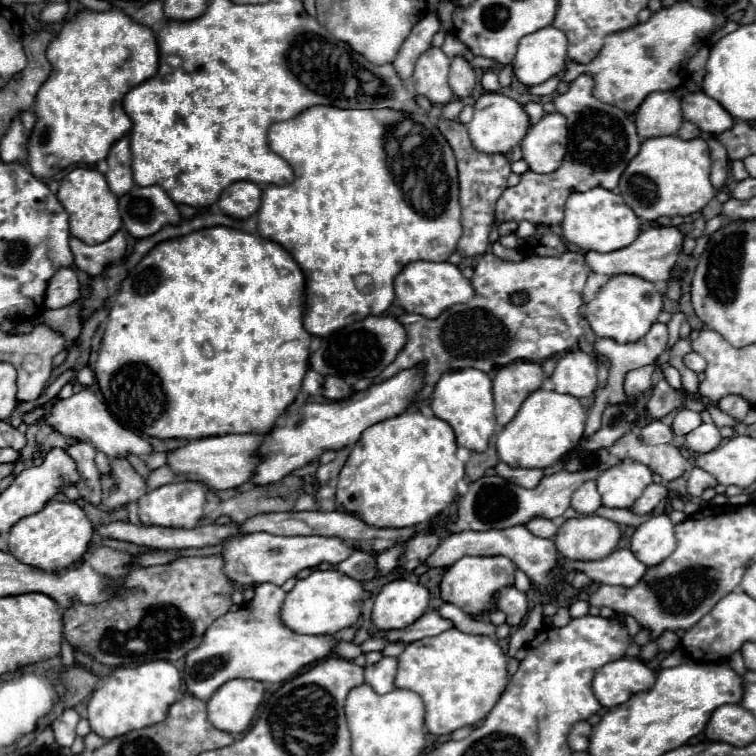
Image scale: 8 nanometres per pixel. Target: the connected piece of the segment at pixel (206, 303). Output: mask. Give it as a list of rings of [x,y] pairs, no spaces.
[[[209,227],[193,231],[189,235],[169,239],[153,247],[121,281],[119,293],[109,313],[107,329],[101,341],[99,359],[95,363],[95,377],[105,395],[105,403],[113,417],[127,429],[157,437],[157,439],[201,439],[213,435],[229,433],[257,433],[265,435],[273,429],[273,423],[285,413],[285,409],[295,401],[301,391],[301,381],[309,369],[309,343],[311,335],[303,327],[303,309],[305,309],[305,275],[299,265],[283,247],[256,234],[245,233],[231,227]]]

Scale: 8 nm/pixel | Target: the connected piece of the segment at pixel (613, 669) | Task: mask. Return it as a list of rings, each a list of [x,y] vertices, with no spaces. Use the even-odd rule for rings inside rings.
[[[617,659],[603,665],[593,677],[593,693],[607,709],[625,703],[633,693],[651,689],[655,673],[641,659]]]

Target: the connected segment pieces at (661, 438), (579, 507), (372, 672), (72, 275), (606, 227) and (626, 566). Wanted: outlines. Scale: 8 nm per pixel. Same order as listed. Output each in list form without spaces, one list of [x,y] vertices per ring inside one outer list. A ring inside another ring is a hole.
[[[651,421],[645,427],[641,427],[639,441],[645,445],[659,445],[669,443],[673,439],[673,429],[661,421]]]
[[[585,481],[571,495],[571,507],[583,515],[593,515],[601,507],[601,495],[597,493],[595,481]]]
[[[383,657],[379,663],[365,667],[365,683],[379,695],[389,693],[395,689],[395,685],[393,685],[395,671],[397,671],[397,659]]]
[[[65,267],[59,269],[53,279],[49,281],[47,287],[47,297],[45,297],[45,307],[47,309],[59,309],[65,305],[71,305],[79,297],[79,279],[75,269]]]
[[[593,187],[585,193],[571,193],[565,203],[565,219],[563,219],[563,237],[577,245],[581,251],[617,251],[629,247],[641,231],[639,217],[621,201],[621,195],[607,191],[603,187]]]
[[[619,549],[601,561],[579,561],[575,563],[575,569],[583,571],[587,577],[591,577],[591,581],[601,585],[631,587],[643,577],[647,567],[641,565],[641,561],[637,561],[629,549]]]

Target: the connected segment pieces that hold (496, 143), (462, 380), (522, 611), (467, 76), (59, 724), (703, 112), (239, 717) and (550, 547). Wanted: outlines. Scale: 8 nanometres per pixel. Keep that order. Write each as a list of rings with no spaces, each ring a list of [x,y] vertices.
[[[485,93],[477,99],[475,115],[473,115],[471,123],[467,125],[467,129],[469,129],[475,149],[479,149],[483,153],[509,153],[525,137],[529,125],[531,125],[529,115],[519,101],[515,101],[503,93]]]
[[[461,369],[443,373],[435,391],[431,395],[431,409],[435,417],[447,421],[457,437],[457,445],[471,451],[485,451],[489,437],[495,431],[495,413],[493,413],[493,393],[491,379],[479,369]]]
[[[515,587],[501,589],[497,597],[499,597],[497,607],[507,615],[507,625],[519,627],[523,617],[527,615],[527,597],[521,591],[517,591]]]
[[[455,57],[451,61],[451,73],[449,73],[449,87],[455,93],[455,97],[459,99],[469,97],[475,83],[477,83],[477,77],[471,65],[463,57]]]
[[[65,709],[61,717],[57,717],[51,727],[53,727],[53,733],[55,733],[55,741],[61,745],[61,747],[71,747],[77,733],[75,733],[75,727],[79,723],[79,713],[75,709]]]
[[[703,91],[687,93],[681,99],[681,111],[685,121],[695,123],[701,131],[707,133],[723,133],[735,123],[735,119]]]
[[[233,679],[221,685],[207,701],[209,721],[227,733],[243,733],[263,699],[263,683],[251,679]]]
[[[515,525],[515,527],[507,527],[507,529],[499,529],[499,531],[491,529],[491,531],[451,533],[449,537],[445,537],[441,541],[439,549],[425,563],[429,567],[449,567],[465,555],[479,555],[479,557],[503,555],[503,557],[509,557],[543,595],[559,593],[559,585],[557,585],[557,579],[555,579],[555,569],[559,565],[555,543],[551,539],[543,539],[543,537],[533,535],[525,525]]]

